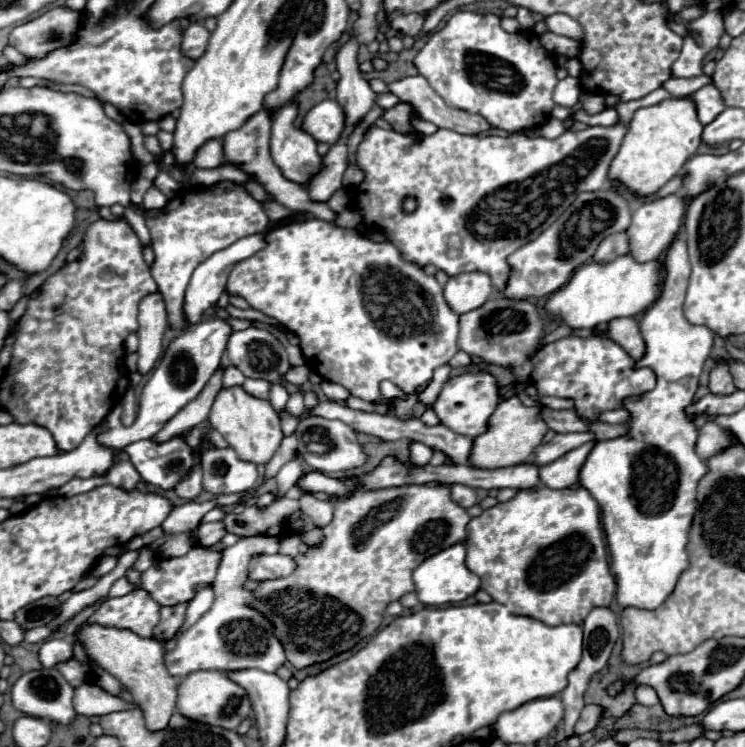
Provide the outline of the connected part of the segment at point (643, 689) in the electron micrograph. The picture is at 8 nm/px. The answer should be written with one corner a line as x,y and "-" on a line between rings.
640,684
640,686
636,686
636,702
644,704
644,706
652,706
652,704
658,704
658,696
656,696
654,688

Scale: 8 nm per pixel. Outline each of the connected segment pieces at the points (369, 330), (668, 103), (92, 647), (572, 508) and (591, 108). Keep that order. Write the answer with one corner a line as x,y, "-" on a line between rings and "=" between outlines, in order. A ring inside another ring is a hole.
298,220
298,222
290,222
290,224
284,224
280,228
272,228
270,232
266,232
264,240
266,240
266,248
262,248
262,252
256,252
254,256
250,256
250,258
246,258
246,260
242,260
242,262
238,262
234,266
234,270
232,270
230,278
228,278
228,284
226,284
226,292
230,296
244,298
254,310
260,310
266,316
276,318
284,328
294,332
300,338
300,348
302,348
304,358
308,360
306,362
308,368
312,372
320,374
324,380
342,384
344,388
350,390
352,396
362,398
362,400
370,400
370,402
372,400
380,400
382,398
380,382
382,380
390,380
392,384
396,384
402,390
402,394
404,394
402,398
392,400
394,410
396,410
396,418
410,420
414,404
416,404
418,388
422,384
430,382
434,368
444,366
458,352
458,314
446,304
444,294
442,294
442,286
438,284
438,280
434,276
426,274
418,264
404,260
400,256
398,248
392,242
388,242
388,240
374,242
374,240
366,238
360,232
356,234
356,230
346,230
346,228
340,228
340,226
336,226
332,222
326,222
326,220
=
670,98
656,106
640,108
630,120
624,142
610,164
608,188
616,190
614,182
620,182
636,198
656,194
672,176
684,168
686,160
696,154
696,148
700,146
700,134
702,124
696,116
694,104
688,98
=
84,626
80,630
80,640
86,650
86,654
96,660
100,668
116,676
122,686
130,690
134,696
134,702
140,706
146,718
146,726
150,730
162,730
166,728
172,712
176,710
176,688
178,678
172,676
166,670
162,642
156,638
140,638
134,636
130,630
118,630
118,628
104,628
104,626
=
542,486
538,490
520,490
512,500
472,518
464,546
468,552
466,566
480,576
482,590
516,616
530,616
546,626
582,624
592,608
610,606
614,600
616,580
608,566
598,504
594,504
594,498
584,488
550,490
=
590,94
584,102
584,110
588,114
598,114
604,110
604,96
602,94

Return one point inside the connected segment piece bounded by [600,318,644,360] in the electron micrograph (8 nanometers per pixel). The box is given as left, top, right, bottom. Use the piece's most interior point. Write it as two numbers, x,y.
624,331

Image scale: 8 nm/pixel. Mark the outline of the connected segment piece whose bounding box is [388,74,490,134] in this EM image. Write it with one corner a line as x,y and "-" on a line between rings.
420,74
396,80
388,88
400,98
400,102
412,106
414,118
428,120
438,128
448,128
458,134
480,134
490,130
490,124
482,116
446,106
428,80

